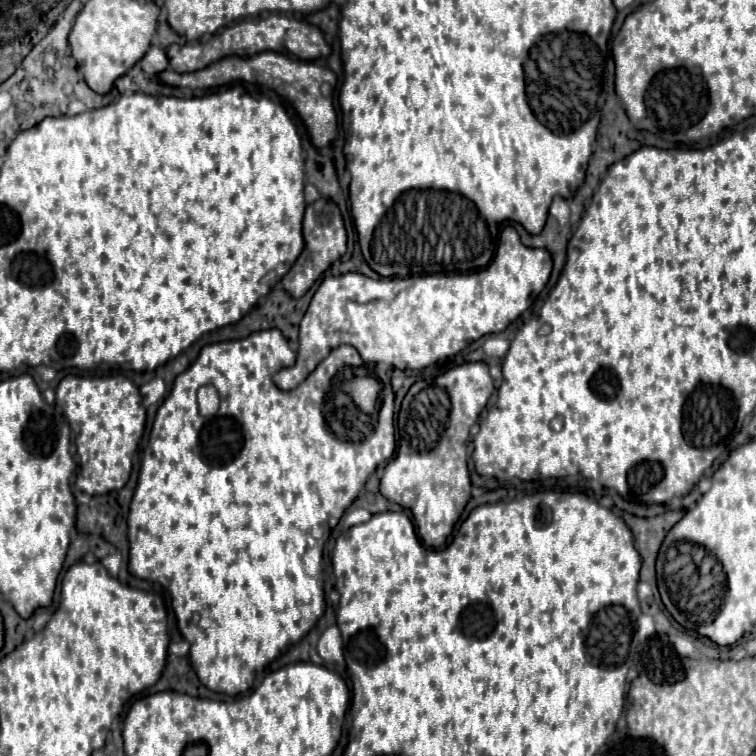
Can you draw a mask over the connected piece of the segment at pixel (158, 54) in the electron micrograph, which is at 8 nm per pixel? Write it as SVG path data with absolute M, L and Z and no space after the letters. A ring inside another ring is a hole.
M150 46L150 50L146 52L146 56L140 60L140 66L146 72L146 76L162 74L168 68L168 56L166 56L166 52L162 48Z

